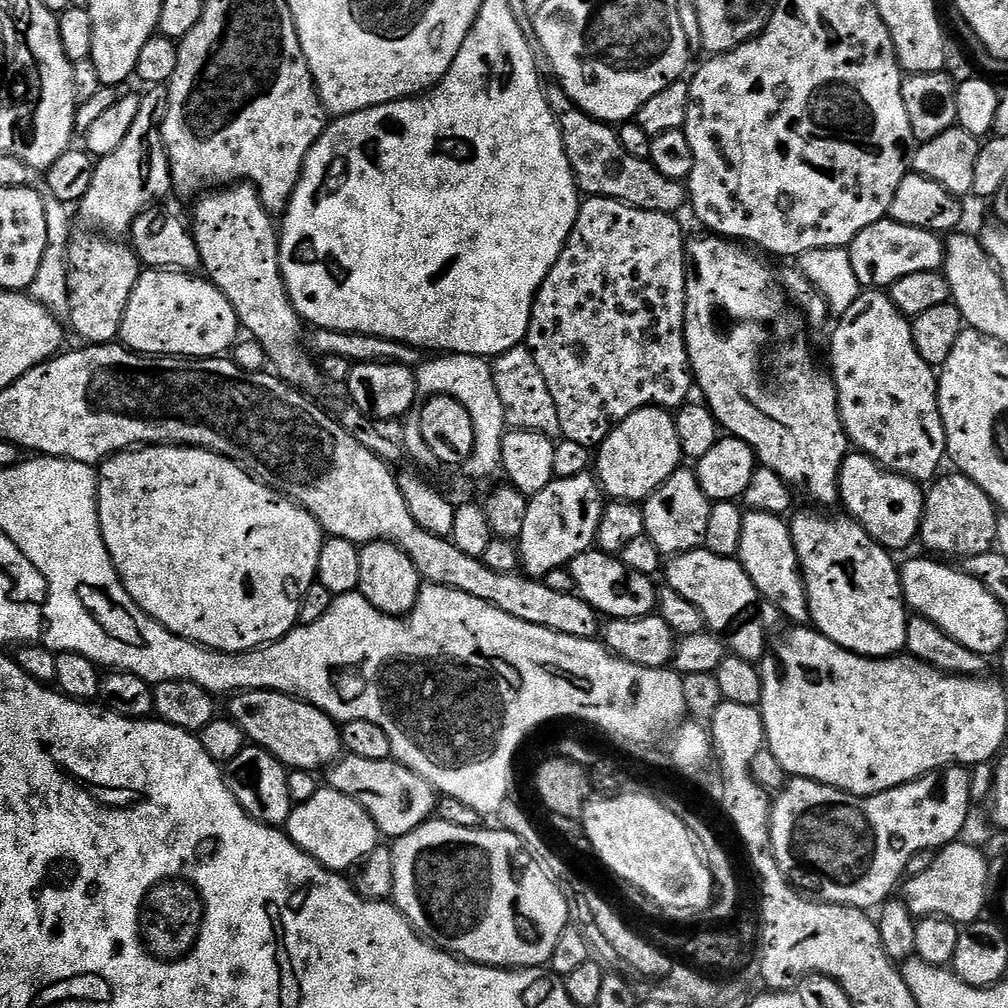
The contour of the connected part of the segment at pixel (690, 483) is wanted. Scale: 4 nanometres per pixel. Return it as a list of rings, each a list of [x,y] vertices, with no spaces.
[[[681,466],[674,474],[670,474],[670,478],[666,478],[666,482],[662,482],[662,486],[658,486],[658,490],[654,490],[654,494],[643,501],[644,535],[654,542],[654,546],[658,546],[664,558],[702,548],[712,505],[713,501],[702,490],[695,471],[691,467]]]

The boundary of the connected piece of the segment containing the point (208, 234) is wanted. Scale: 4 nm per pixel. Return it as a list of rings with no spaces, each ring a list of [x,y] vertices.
[[[237,182],[201,195],[195,204],[196,213],[192,216],[192,222],[190,220],[190,231],[197,244],[203,275],[211,280],[214,286],[218,286],[222,294],[226,294],[230,306],[234,306],[234,314],[240,319],[241,329],[246,330],[247,335],[258,341],[266,350],[268,363],[274,369],[275,375],[297,390],[318,387],[322,384],[320,369],[317,361],[309,355],[302,343],[302,321],[290,302],[280,273],[278,228],[275,223],[272,225],[273,213],[264,208],[256,187],[247,182]]]

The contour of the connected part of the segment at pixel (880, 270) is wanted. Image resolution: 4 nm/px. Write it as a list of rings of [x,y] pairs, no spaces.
[[[885,218],[874,222],[874,226],[866,226],[858,238],[847,247],[850,263],[854,265],[854,275],[857,276],[861,289],[888,290],[894,282],[906,278],[906,274],[919,272],[940,272],[944,267],[944,240],[937,233],[927,232],[925,228],[906,226],[898,221]]]

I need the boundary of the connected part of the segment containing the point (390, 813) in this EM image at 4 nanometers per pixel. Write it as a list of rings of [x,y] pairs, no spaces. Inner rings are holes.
[[[344,754],[327,769],[326,775],[327,787],[338,790],[338,794],[346,794],[346,798],[355,798],[366,810],[366,814],[370,814],[381,837],[405,836],[433,819],[438,799],[436,789],[430,782],[426,782],[426,778],[395,758],[374,762],[371,758]]]

